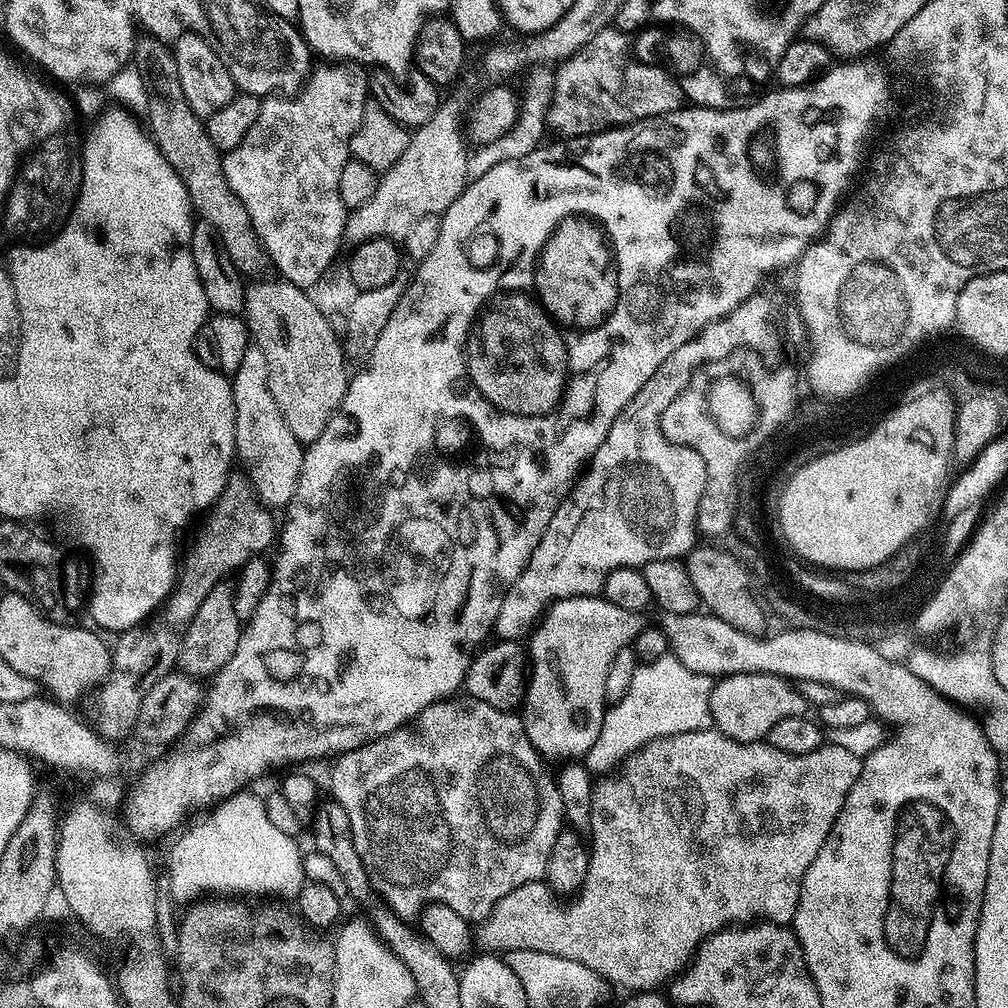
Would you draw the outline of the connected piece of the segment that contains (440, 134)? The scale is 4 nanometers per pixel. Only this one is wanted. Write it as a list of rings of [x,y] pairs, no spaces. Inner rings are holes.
[[[445,99],[440,109],[421,128],[415,129],[409,135],[406,150],[402,150],[402,158],[394,162],[380,176],[378,190],[374,190],[370,202],[366,206],[351,209],[348,221],[344,223],[344,240],[349,245],[355,246],[367,240],[394,240],[403,241],[407,231],[420,218],[426,215],[440,216],[462,194],[465,184],[468,182],[466,174],[466,162],[470,155],[469,149],[464,149],[465,139],[462,137],[462,108],[456,100]]]

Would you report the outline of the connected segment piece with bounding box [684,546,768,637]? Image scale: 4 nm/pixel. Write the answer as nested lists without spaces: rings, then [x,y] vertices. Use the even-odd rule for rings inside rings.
[[[697,546],[688,553],[684,565],[690,574],[690,582],[694,582],[694,590],[698,590],[701,605],[711,615],[722,618],[722,622],[730,622],[730,626],[751,636],[765,635],[764,627],[768,624],[768,616],[764,613],[755,590],[752,589],[753,573],[749,572],[739,560],[733,558],[723,547]]]

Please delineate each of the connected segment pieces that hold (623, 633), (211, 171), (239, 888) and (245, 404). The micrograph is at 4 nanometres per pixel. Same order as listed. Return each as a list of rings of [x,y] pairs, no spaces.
[[[596,596],[558,600],[540,617],[530,636],[530,675],[522,719],[530,742],[545,761],[572,762],[594,746],[606,711],[607,675],[618,652],[645,628],[644,618]]]
[[[151,34],[141,37],[134,44],[134,67],[140,72],[148,91],[146,128],[152,141],[158,146],[158,150],[162,150],[166,162],[174,166],[178,178],[182,178],[182,186],[186,186],[193,213],[199,219],[210,222],[214,230],[218,230],[218,238],[222,246],[226,246],[230,262],[234,262],[241,274],[263,273],[260,271],[264,264],[266,268],[266,253],[260,239],[256,237],[250,214],[246,214],[246,206],[242,206],[238,194],[234,194],[234,190],[230,190],[230,182],[226,182],[222,154],[214,146],[214,142],[210,142],[205,121],[194,114],[194,110],[190,110],[190,102],[186,102],[186,94],[182,94],[178,62],[174,62],[171,47]]]
[[[245,790],[221,800],[205,815],[209,816],[201,824],[194,825],[189,832],[181,831],[175,837],[176,845],[168,856],[168,892],[178,903],[191,905],[204,896],[203,892],[245,892],[248,896],[281,896],[288,902],[295,901],[306,883],[302,848],[296,845],[293,836],[282,834],[282,830],[270,823],[263,799],[250,793]]]
[[[250,346],[246,350],[246,355],[242,357],[242,362],[238,370],[231,373],[232,393],[234,394],[234,406],[236,407],[236,454],[235,459],[244,469],[243,475],[249,484],[252,485],[256,497],[260,503],[269,510],[287,509],[288,503],[294,498],[294,490],[298,486],[298,474],[302,470],[304,461],[304,448],[298,438],[294,438],[294,433],[290,431],[290,426],[286,426],[286,418],[278,410],[278,402],[270,394],[268,385],[268,371],[266,370],[266,358],[262,355],[262,350],[255,346]]]

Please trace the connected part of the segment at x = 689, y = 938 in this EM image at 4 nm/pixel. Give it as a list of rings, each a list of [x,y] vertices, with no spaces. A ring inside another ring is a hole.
[[[715,730],[702,732],[683,732],[673,736],[662,736],[641,745],[639,751],[632,753],[619,765],[618,770],[595,781],[592,789],[592,817],[590,818],[590,855],[588,873],[580,891],[575,893],[573,904],[559,908],[552,904],[554,893],[547,883],[537,882],[523,884],[518,890],[510,890],[506,898],[502,898],[492,907],[492,912],[475,929],[474,940],[481,944],[488,954],[507,954],[518,950],[538,950],[542,954],[567,956],[577,960],[582,966],[595,968],[599,976],[604,977],[609,985],[629,988],[629,993],[650,992],[667,985],[669,981],[680,975],[688,967],[701,944],[715,932],[725,931],[733,926],[747,925],[749,922],[771,922],[773,924],[791,925],[798,898],[802,890],[802,882],[810,862],[819,860],[822,842],[826,842],[826,834],[834,826],[842,806],[846,802],[846,794],[860,777],[861,757],[850,754],[850,750],[842,750],[842,746],[826,742],[818,750],[801,756],[782,754],[782,750],[774,750],[766,742],[743,744]],[[600,955],[600,964],[595,956]]]

